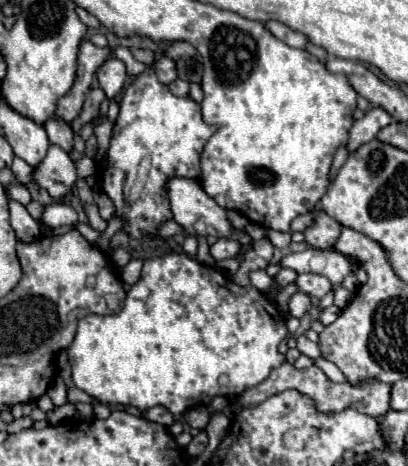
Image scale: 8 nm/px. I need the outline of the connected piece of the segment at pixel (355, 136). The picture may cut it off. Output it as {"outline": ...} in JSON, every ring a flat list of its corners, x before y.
{"outline":[[372,108,368,110,360,120,356,120,350,128,350,140,348,140,348,150,354,152,358,146,370,142,376,138,378,130,388,126,392,122,392,116,382,110,382,108]]}

